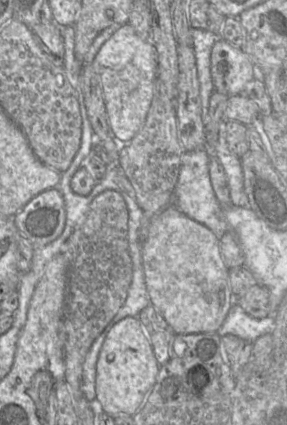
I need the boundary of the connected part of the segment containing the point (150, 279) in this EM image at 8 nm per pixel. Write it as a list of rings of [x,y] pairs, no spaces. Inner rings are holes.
[[[167,206],[151,218],[141,242],[141,258],[150,304],[173,332],[216,333],[234,303],[218,237],[175,206]]]

